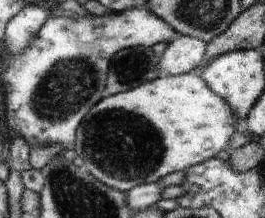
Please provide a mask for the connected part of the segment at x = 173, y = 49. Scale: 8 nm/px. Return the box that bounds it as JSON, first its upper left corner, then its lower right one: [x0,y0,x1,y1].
[159,35,207,76]

